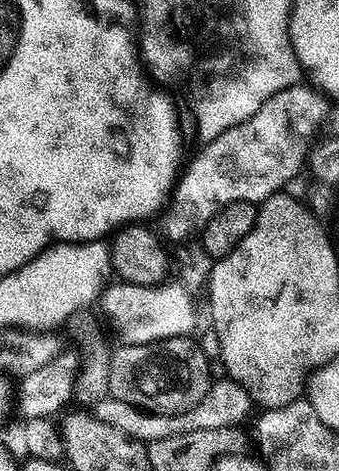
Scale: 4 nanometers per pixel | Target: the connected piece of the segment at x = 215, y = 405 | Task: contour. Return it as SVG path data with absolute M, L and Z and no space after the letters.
M222 379L222 381L214 380L210 384L207 395L203 395L203 399L199 399L199 403L185 413L172 415L146 413L143 409L138 409L129 403L120 402L119 399L106 395L96 402L95 416L101 421L111 423L111 427L123 431L129 437L148 443L176 433L211 431L211 427L227 427L228 425L240 426L244 422L244 417L248 415L249 409L251 410L251 402L247 391L243 391L243 387L239 383Z

